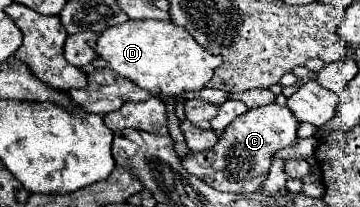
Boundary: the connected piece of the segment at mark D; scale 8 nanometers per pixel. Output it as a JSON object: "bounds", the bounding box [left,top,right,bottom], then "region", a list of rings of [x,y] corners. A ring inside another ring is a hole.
{"bounds":[93,20,221,98],"region":[[[127,20],[125,24],[107,28],[97,40],[93,40],[93,50],[111,70],[147,90],[151,96],[165,94],[177,98],[183,92],[203,90],[213,78],[213,70],[221,64],[221,56],[199,46],[187,30],[161,20]]]}

